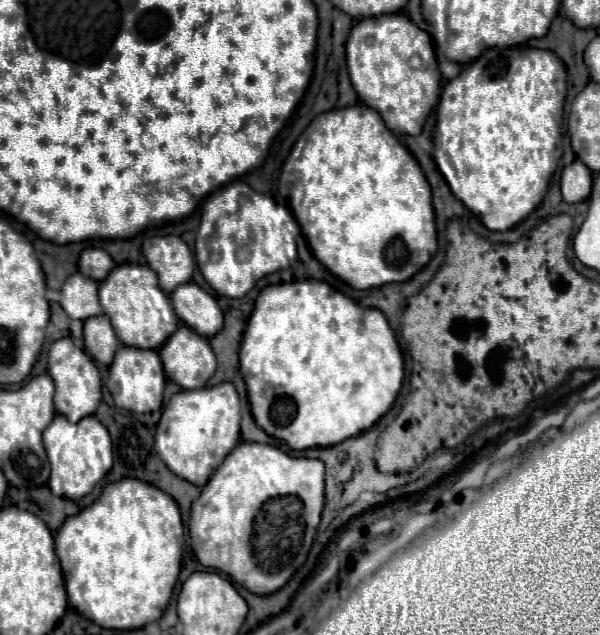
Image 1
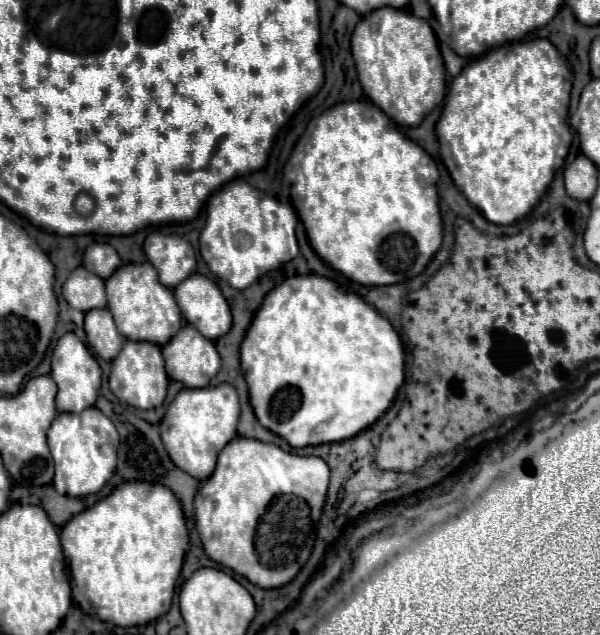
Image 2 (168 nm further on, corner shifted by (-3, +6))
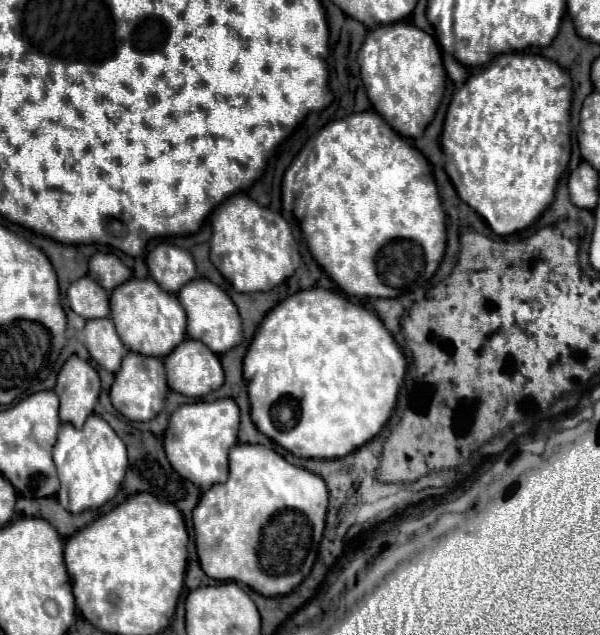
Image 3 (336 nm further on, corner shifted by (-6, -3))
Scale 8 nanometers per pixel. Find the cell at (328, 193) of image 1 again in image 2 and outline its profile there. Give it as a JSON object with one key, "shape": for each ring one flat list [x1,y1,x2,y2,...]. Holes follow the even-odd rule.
{"shape":[[359,99,357,103,337,103,337,107,327,109,310,122,284,167,284,181,286,180,291,186,291,201,307,229,311,247,325,263,329,263,333,269,337,269,339,273,361,285,393,285,413,279,425,269,425,265,441,247,441,215,439,215,437,187,435,187,435,181,439,181,439,169,431,159,431,155,427,155,425,151,421,151,421,159,409,159,409,139,401,135,395,127,397,125,369,99]]}

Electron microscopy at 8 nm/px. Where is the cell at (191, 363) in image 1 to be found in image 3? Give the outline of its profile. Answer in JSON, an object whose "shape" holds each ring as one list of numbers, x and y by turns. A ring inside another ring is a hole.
{"shape":[[186,338,164,358,168,386,190,398,200,398,224,384,224,370,218,356,198,340]]}

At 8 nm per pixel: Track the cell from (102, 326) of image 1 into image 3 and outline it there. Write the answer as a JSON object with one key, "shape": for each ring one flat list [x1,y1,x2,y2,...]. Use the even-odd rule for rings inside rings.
{"shape":[[110,318,100,320,88,320,86,326,80,330,80,342,88,348,92,360,106,368,108,372,118,372,122,356,126,352,124,344,116,336,114,324]]}

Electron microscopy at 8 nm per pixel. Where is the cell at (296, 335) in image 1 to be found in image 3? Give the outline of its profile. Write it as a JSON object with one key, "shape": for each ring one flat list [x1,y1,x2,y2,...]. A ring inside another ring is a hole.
{"shape":[[310,288,310,290,300,290,292,296,288,296,284,302,276,304,268,314,266,318,262,320,246,356,244,356,244,380,248,384,248,396,250,396,250,408,252,408,252,420,256,424,256,428,268,436,270,440,274,440,276,444,284,446,288,452,292,452,294,456,300,456,300,458,320,458,320,460,334,460,334,458,342,458,350,452,354,452,356,448,360,448,362,444,366,444,368,440,372,440,380,430,382,426,386,424,386,420,390,418,392,410,394,410,394,404,396,404,396,396,398,396,398,390,400,390,400,384,404,380,404,372,406,372,406,360,398,348,398,344,394,342,392,334,384,328,382,320,358,306,358,304,352,304,348,298,344,298,342,294,338,292,330,292,330,290,324,290,324,288]]}

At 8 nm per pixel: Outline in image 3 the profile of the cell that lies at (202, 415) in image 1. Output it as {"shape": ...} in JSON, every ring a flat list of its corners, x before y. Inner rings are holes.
{"shape":[[214,400,214,402,190,402,178,406,164,434,164,450,172,468,192,484,202,490,224,482,228,478,228,450,238,442,240,410,234,400]]}

